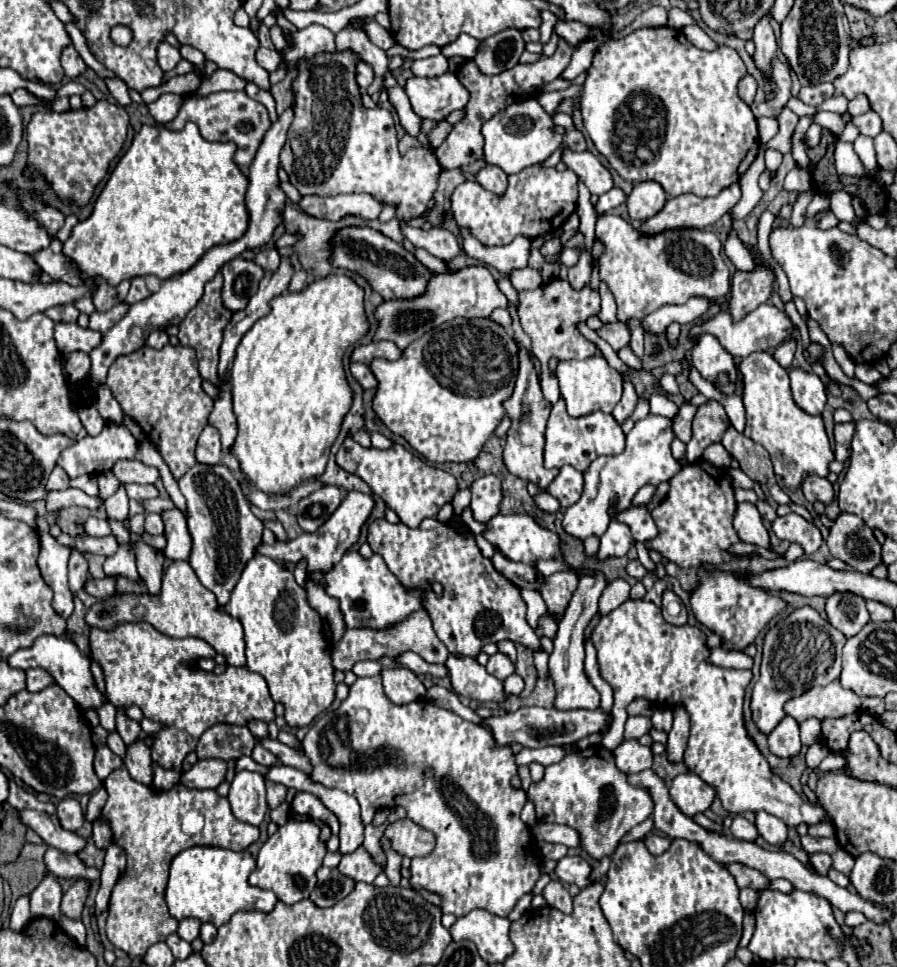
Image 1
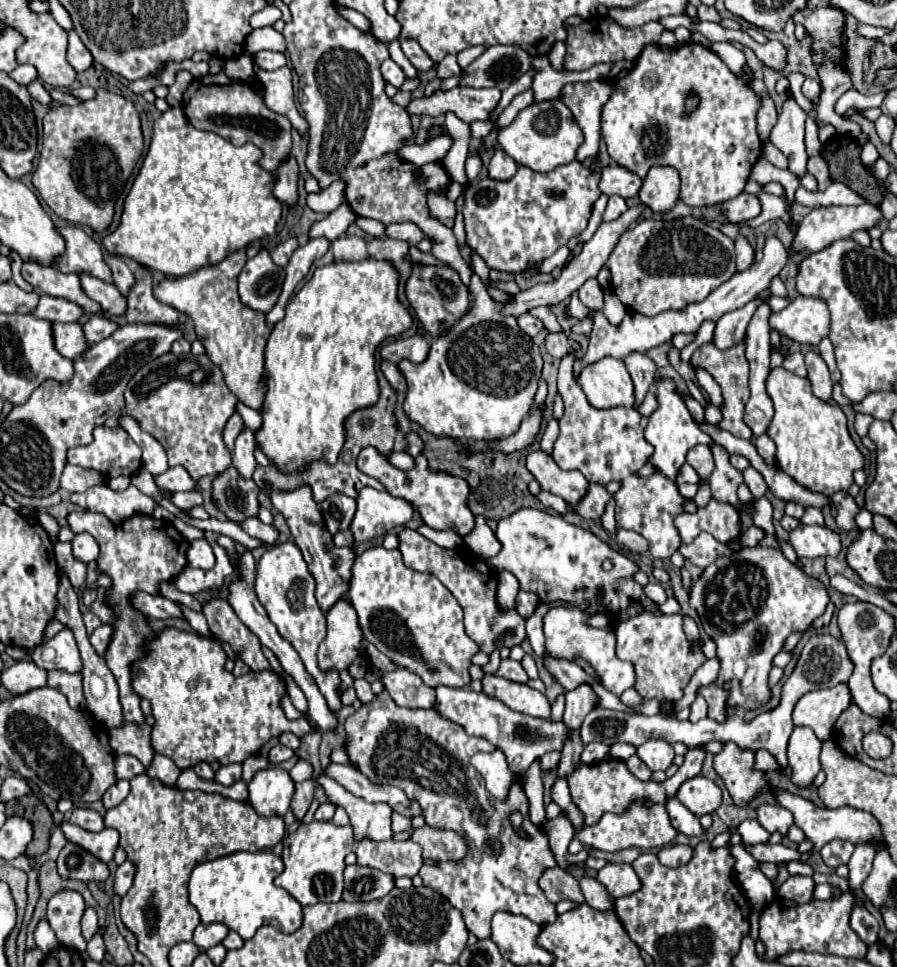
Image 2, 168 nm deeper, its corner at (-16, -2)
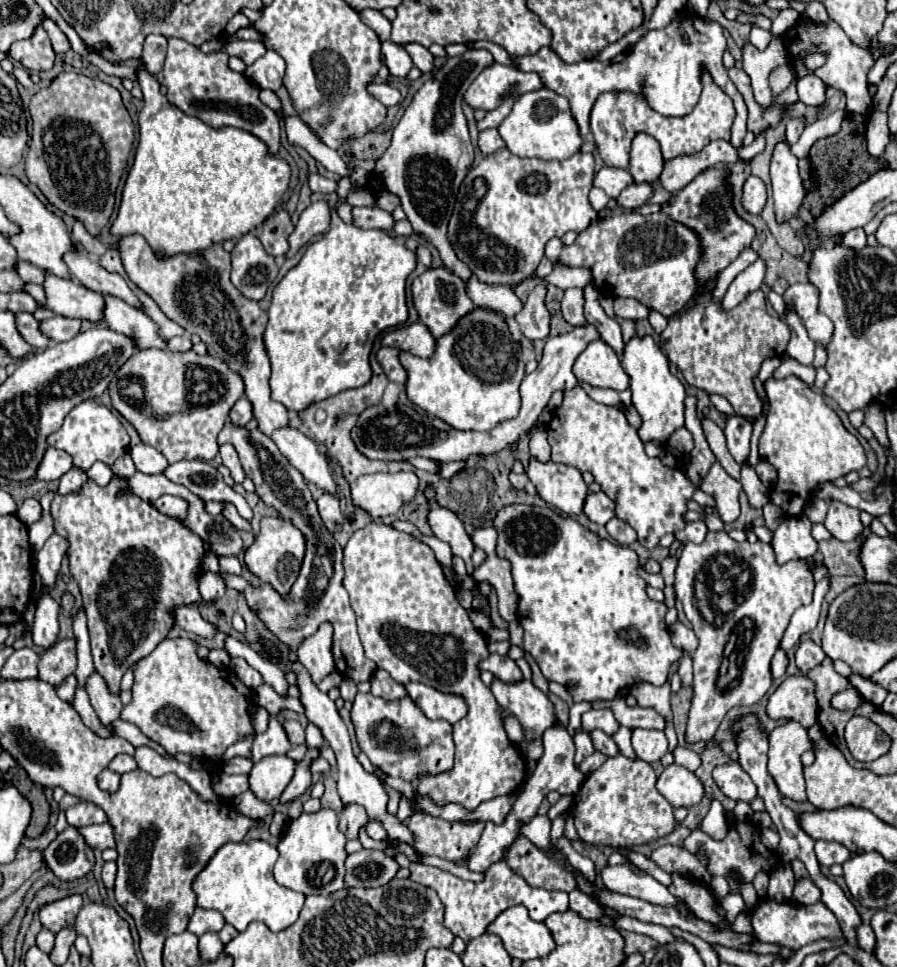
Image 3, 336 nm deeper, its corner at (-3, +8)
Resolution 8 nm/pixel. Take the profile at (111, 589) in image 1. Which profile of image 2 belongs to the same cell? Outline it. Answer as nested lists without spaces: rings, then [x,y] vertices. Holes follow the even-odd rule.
[[[132,592],[130,594],[130,604],[132,604],[132,608],[136,608],[136,610],[140,610],[146,616],[152,616],[152,618],[162,618],[164,620],[168,616],[182,616],[180,608],[172,600],[168,600],[160,594]]]

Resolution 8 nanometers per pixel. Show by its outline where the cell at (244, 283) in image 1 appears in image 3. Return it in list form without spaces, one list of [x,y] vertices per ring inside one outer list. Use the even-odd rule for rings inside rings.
[[[249,232],[235,244],[231,252],[233,270],[231,282],[239,288],[247,298],[261,300],[267,294],[267,288],[277,278],[277,264],[271,254],[265,252],[261,240]]]

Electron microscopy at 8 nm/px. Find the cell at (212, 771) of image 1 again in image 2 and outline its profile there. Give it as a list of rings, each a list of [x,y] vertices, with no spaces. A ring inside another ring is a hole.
[[[166,626],[156,632],[154,638],[146,640],[144,648],[146,654],[132,664],[132,688],[140,698],[148,698],[152,702],[152,716],[156,718],[156,724],[152,726],[154,750],[172,758],[182,770],[204,760],[218,760],[222,766],[244,762],[272,736],[290,730],[302,738],[318,730],[316,726],[310,726],[306,718],[286,720],[280,704],[286,694],[286,684],[272,670],[248,672],[240,678],[226,672],[226,652],[212,638],[186,634]],[[268,682],[274,682],[274,690]],[[204,714],[214,714],[214,718]]]

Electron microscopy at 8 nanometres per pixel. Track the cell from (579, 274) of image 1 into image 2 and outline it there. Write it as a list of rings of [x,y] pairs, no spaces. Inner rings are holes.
[[[590,278],[588,282],[584,282],[584,286],[580,286],[578,294],[580,294],[580,302],[588,308],[602,308],[602,304],[604,304],[604,292],[596,278]]]

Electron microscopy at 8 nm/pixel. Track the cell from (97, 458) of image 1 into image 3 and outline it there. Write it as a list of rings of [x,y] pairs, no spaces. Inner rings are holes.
[[[85,400],[65,416],[63,426],[47,438],[47,444],[67,452],[73,458],[73,466],[89,470],[95,462],[105,462],[111,466],[119,456],[123,456],[129,450],[129,434],[107,406],[97,400]]]

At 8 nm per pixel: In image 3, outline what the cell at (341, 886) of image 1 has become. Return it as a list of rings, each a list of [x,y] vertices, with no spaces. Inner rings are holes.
[[[361,850],[347,858],[347,886],[377,888],[391,882],[399,870],[395,858],[379,850]]]

